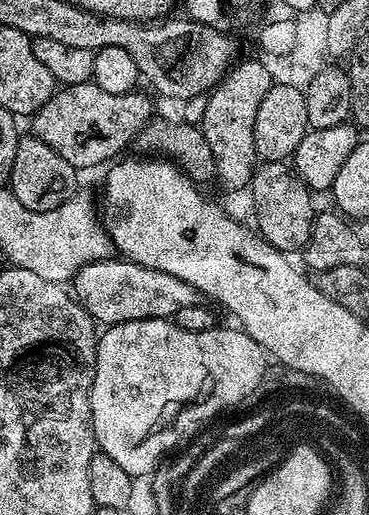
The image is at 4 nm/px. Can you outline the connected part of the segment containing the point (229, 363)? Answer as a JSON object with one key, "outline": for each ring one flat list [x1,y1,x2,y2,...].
{"outline":[[142,319,141,321,129,321,128,323,118,323,115,327,107,327,98,336,95,348,95,376,93,377,93,389,91,390,91,427,95,431,95,442,98,450,104,451,125,473,133,477,139,475,149,476,164,462,163,454,166,451,174,452,184,441,190,440,214,415,219,415,223,410,232,406,238,406,242,401,252,398,256,389,257,379,260,372,265,372,269,366,269,356,260,347,259,342,253,337,249,337,246,331,238,326,222,327,216,325,201,333,189,333,189,329,181,329,170,319]]}

